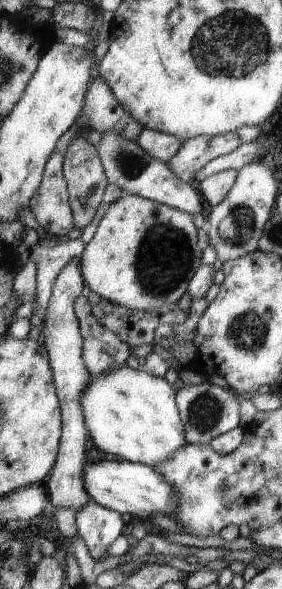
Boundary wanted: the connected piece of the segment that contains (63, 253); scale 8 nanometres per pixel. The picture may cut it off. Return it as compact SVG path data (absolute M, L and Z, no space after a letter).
M79 238L58 243L55 247L35 244L30 248L33 263L37 265L34 299L37 301L37 311L30 317L35 333L41 330L43 321L45 321L45 311L47 311L57 275L61 273L66 263L82 255L84 247L85 244Z

